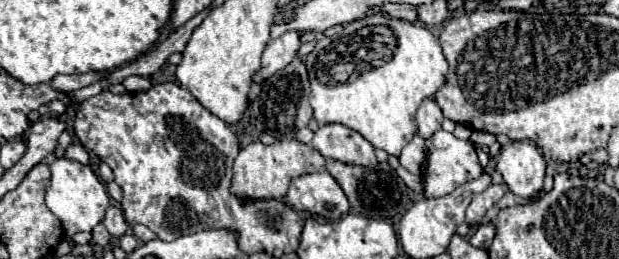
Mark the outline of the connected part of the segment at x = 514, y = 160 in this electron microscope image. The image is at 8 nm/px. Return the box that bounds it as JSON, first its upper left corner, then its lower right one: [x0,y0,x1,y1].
[497,141,545,199]

